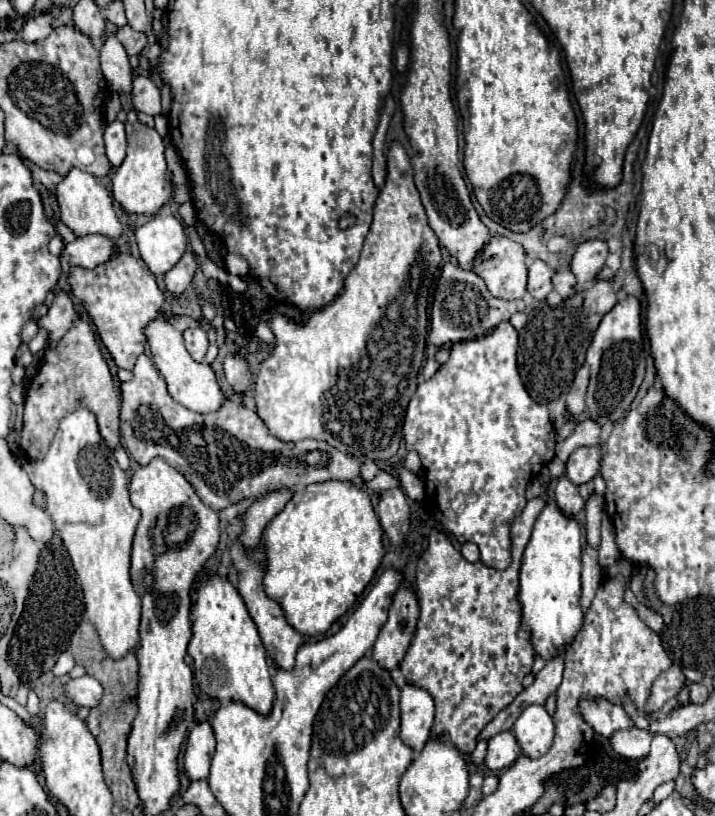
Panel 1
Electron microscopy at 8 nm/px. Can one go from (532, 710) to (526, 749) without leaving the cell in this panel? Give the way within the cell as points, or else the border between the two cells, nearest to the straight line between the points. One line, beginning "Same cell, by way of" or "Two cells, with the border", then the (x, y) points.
Same cell, by way of (530, 728), (536, 743)

